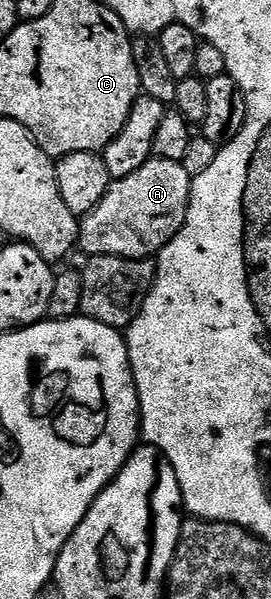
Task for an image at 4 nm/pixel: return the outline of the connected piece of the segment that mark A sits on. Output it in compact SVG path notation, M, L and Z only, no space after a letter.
M151 157L147 163L140 165L140 169L136 169L136 173L123 179L113 180L108 193L104 193L100 205L96 205L96 209L89 211L79 222L77 250L79 252L82 250L83 256L86 257L115 255L125 259L148 259L157 256L158 252L164 249L164 245L168 245L184 225L190 208L191 182L192 177L184 169L182 162Z

